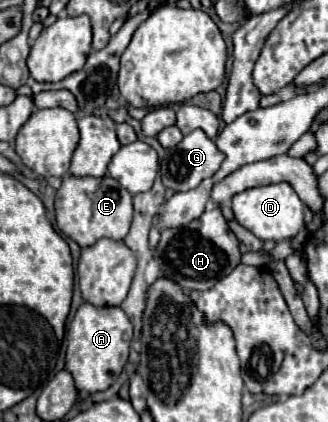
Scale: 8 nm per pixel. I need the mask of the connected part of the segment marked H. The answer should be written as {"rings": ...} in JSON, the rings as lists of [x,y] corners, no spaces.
{"rings":[[[219,206],[213,210],[205,210],[187,226],[163,230],[155,256],[161,266],[159,276],[173,278],[173,282],[177,282],[185,290],[185,294],[191,290],[209,290],[213,284],[225,278],[241,260],[237,236],[229,230],[229,224],[223,218]]]}

